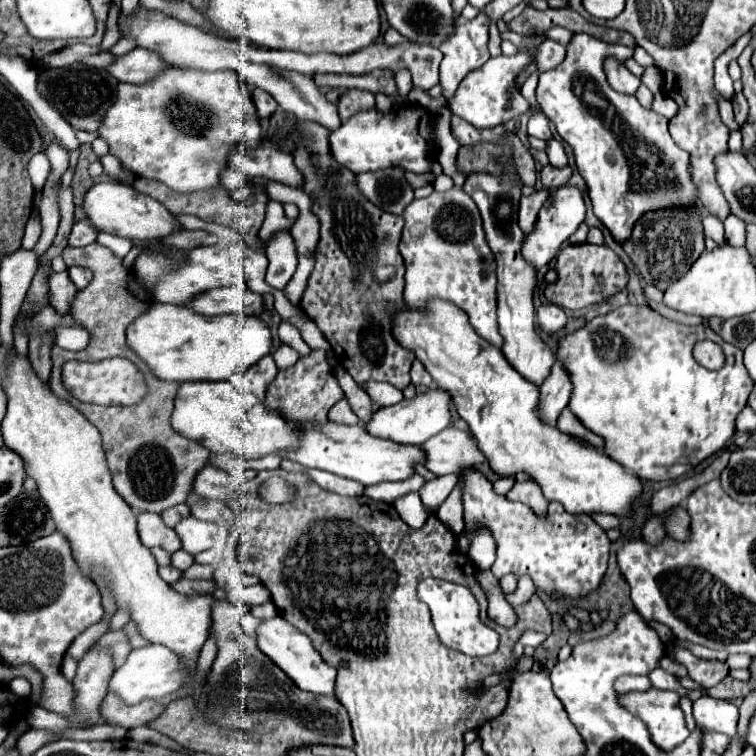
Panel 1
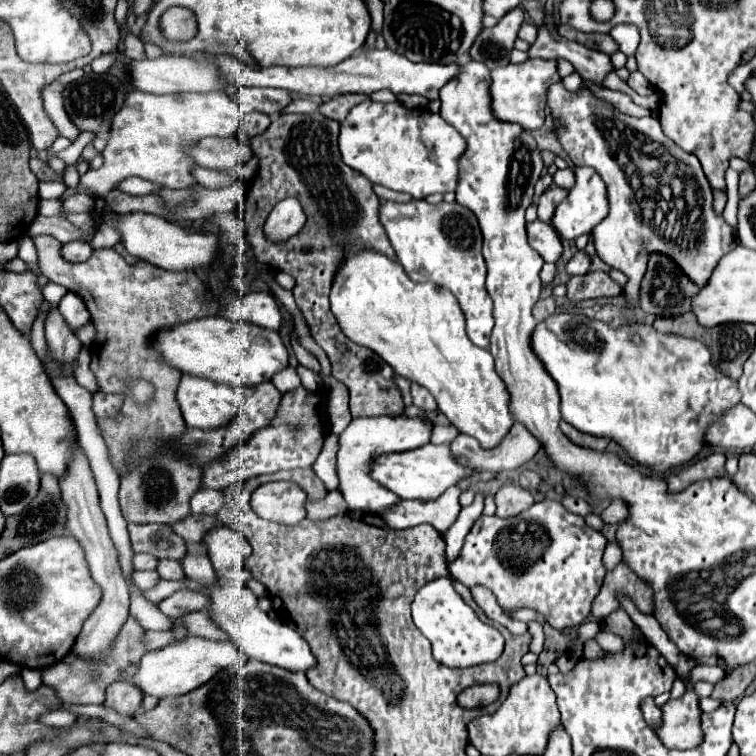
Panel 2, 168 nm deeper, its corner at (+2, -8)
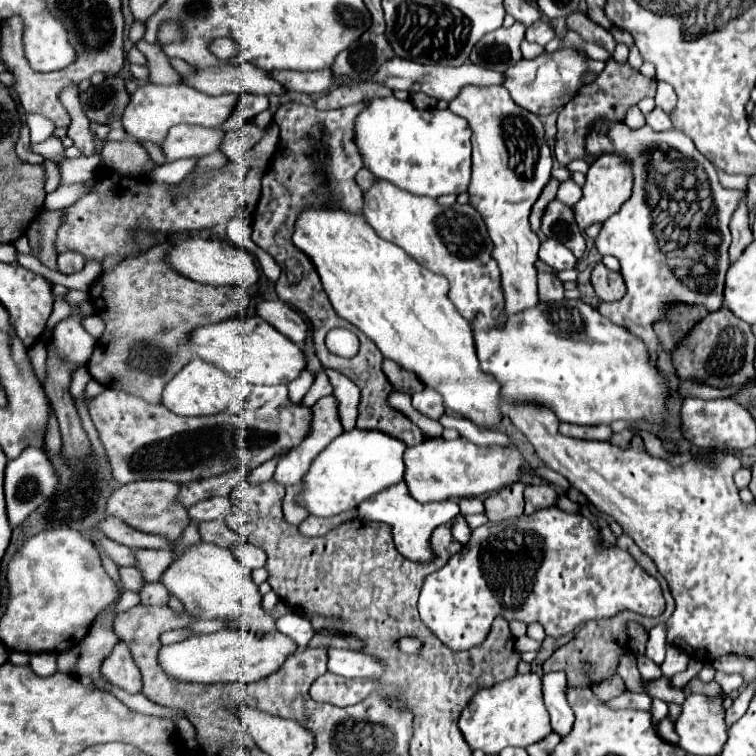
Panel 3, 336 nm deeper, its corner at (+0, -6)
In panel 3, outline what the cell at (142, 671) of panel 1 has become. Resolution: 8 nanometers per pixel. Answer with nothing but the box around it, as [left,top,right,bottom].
[158,629,296,683]

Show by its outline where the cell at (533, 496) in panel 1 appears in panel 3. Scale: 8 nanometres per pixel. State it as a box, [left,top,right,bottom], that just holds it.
[484,483,524,523]

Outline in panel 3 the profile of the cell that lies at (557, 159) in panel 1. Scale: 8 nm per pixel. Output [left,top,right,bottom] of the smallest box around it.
[556,179,582,207]

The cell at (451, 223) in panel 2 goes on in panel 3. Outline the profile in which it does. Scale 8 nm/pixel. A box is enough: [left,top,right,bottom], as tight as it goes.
[364,179,504,325]

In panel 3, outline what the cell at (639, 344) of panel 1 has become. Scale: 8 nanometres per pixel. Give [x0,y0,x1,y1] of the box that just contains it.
[474,299,670,427]

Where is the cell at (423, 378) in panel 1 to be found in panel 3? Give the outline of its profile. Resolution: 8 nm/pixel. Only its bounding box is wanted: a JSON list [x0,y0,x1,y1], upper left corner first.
[412,387,444,419]

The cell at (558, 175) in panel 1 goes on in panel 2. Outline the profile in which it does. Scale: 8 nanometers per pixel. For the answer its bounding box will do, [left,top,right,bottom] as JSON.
[538,187,568,229]

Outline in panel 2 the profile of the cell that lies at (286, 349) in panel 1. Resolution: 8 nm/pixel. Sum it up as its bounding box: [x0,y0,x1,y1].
[272,367,300,393]

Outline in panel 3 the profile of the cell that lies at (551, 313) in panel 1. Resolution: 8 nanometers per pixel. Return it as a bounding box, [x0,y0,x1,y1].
[538,271,564,303]

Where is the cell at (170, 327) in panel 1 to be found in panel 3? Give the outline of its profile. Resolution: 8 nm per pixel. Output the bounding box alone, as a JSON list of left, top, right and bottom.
[190,317,306,385]

